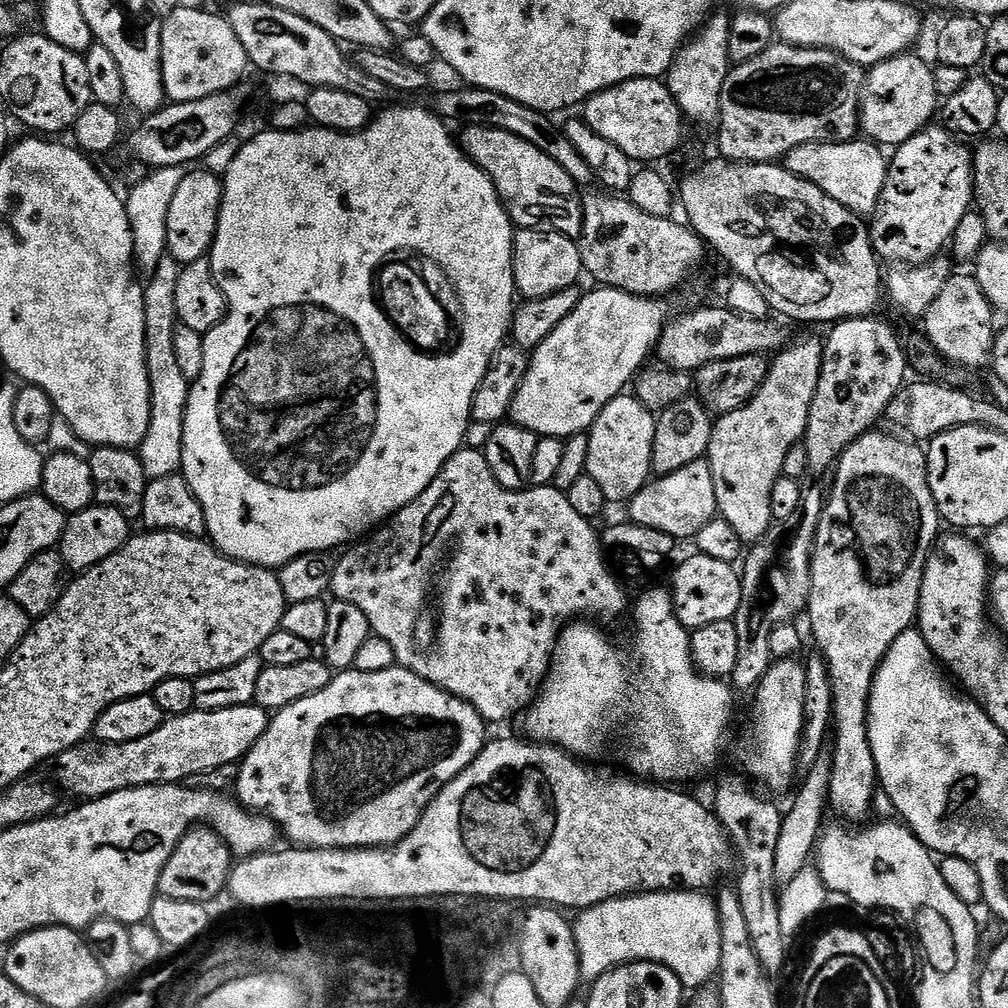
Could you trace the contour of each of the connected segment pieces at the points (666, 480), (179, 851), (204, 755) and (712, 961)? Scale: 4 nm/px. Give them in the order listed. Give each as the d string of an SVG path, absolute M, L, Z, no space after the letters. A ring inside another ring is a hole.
M707 463L688 464L676 472L659 477L661 480L649 483L635 497L640 507L639 523L645 528L653 528L662 534L670 534L673 538L696 537L711 520L717 519L718 509L715 494L715 482Z
M196 826L191 832L187 832L180 843L176 845L174 854L166 862L166 866L160 875L159 895L166 900L177 900L178 902L198 902L208 904L221 891L227 889L228 877L234 867L234 856L227 844L220 839L219 835L211 827Z
M255 702L213 712L193 710L184 716L165 719L154 734L146 734L146 738L134 742L104 744L100 748L80 746L62 753L58 757L59 787L87 802L127 788L188 782L191 776L204 776L227 764L243 761L249 750L264 737L269 723L269 709Z
M703 891L637 892L595 904L592 908L583 909L577 916L580 917L575 918L574 929L580 953L580 975L585 981L599 981L607 977L613 968L632 966L637 962L666 966L688 988L707 985L704 983L717 975L720 966L720 920L717 903Z

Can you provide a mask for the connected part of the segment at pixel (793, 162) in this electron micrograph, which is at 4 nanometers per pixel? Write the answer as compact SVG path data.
M869 140L814 142L795 146L787 157L789 172L818 186L854 214L871 215L878 207L890 176L890 162L878 144Z

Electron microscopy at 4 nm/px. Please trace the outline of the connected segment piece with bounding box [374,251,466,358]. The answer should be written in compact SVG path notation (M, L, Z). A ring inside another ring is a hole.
M394 252L385 254L382 258L382 278L380 284L374 285L376 290L386 298L386 304L392 312L392 322L409 336L410 342L422 354L432 354L438 350L448 352L449 358L454 358L450 352L450 342L466 342L463 320L453 320L452 310L447 299L439 300L436 292L428 288L423 280L423 267L413 266L394 258Z

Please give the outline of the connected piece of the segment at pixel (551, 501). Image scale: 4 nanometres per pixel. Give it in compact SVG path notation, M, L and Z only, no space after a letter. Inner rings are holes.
M461 450L451 456L437 480L413 504L405 506L379 531L360 542L365 544L347 549L349 552L337 564L335 562L332 568L330 592L336 600L345 600L348 604L358 606L358 610L366 614L373 633L390 642L399 667L408 668L414 674L426 678L426 682L462 698L467 704L474 706L474 710L478 710L485 722L492 723L493 720L500 724L503 720L510 719L524 703L527 705L533 699L532 676L528 671L535 664L542 663L548 652L548 627L558 623L563 616L576 618L577 608L584 606L593 596L604 596L604 592L612 596L612 584L608 584L608 576L604 576L604 580L596 576L605 557L600 552L600 540L592 529L593 521L578 514L578 510L570 506L567 495L561 489L555 486L528 486L523 490L503 488L488 462L487 455L483 451L468 451Z

